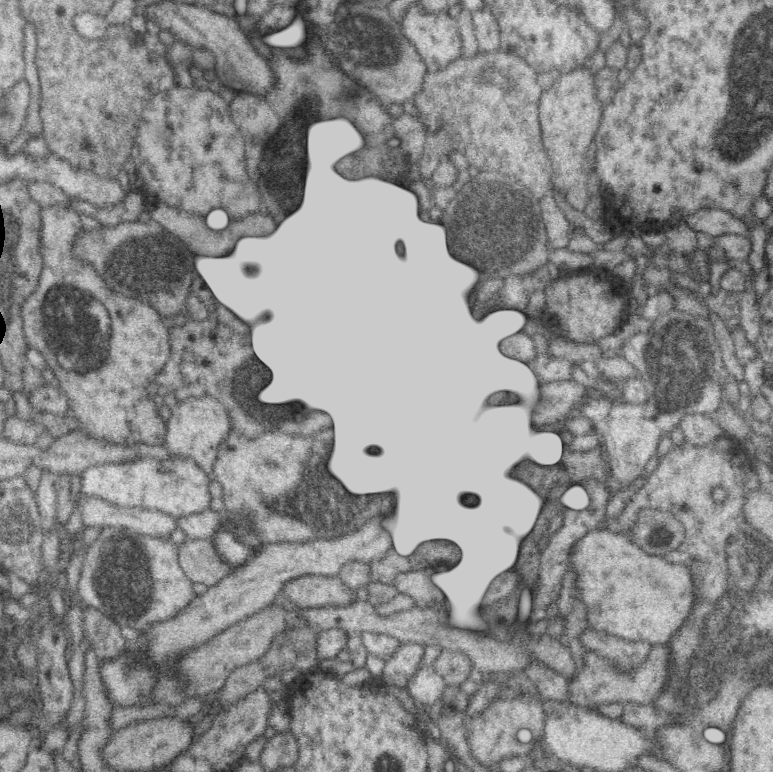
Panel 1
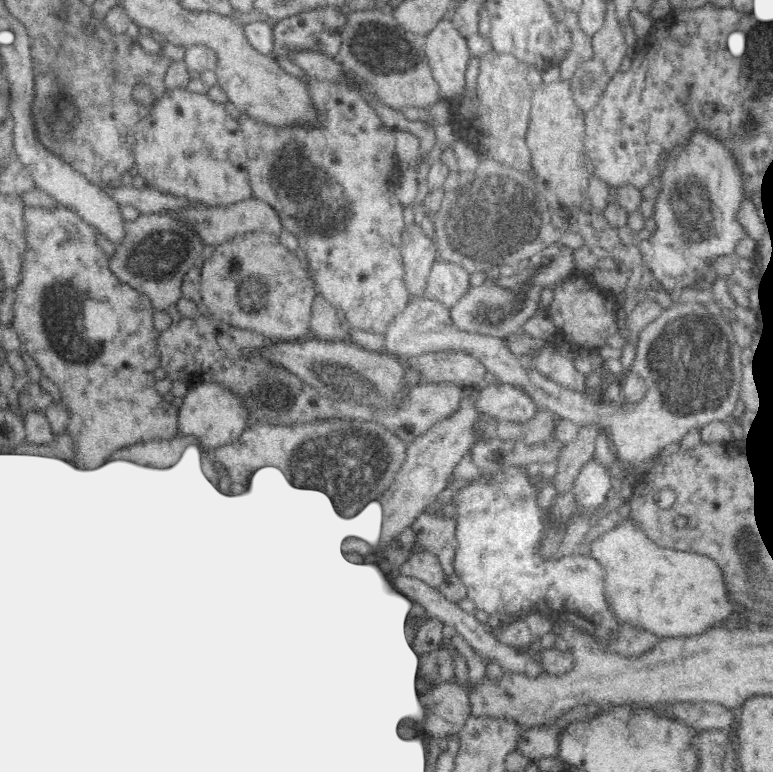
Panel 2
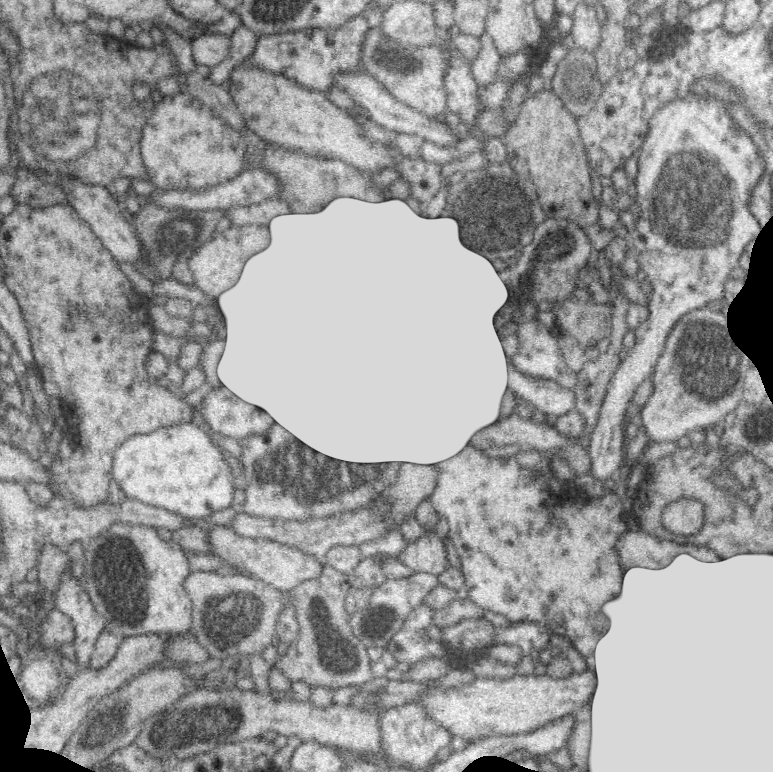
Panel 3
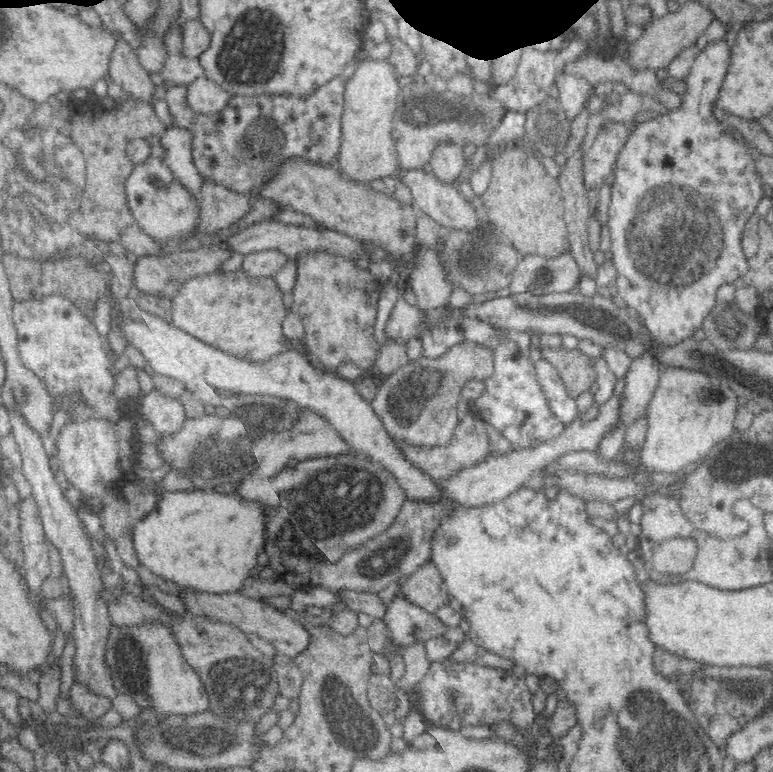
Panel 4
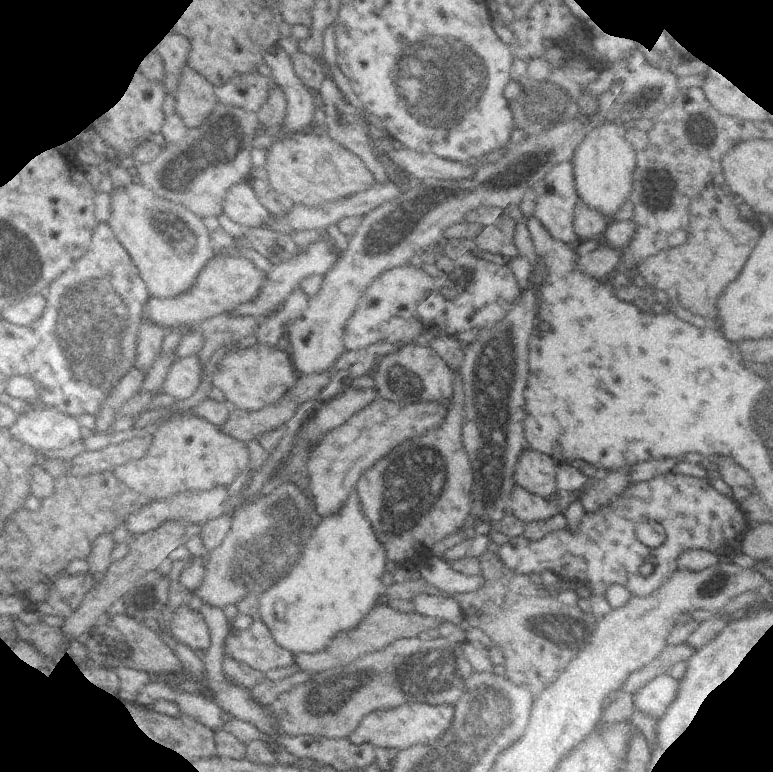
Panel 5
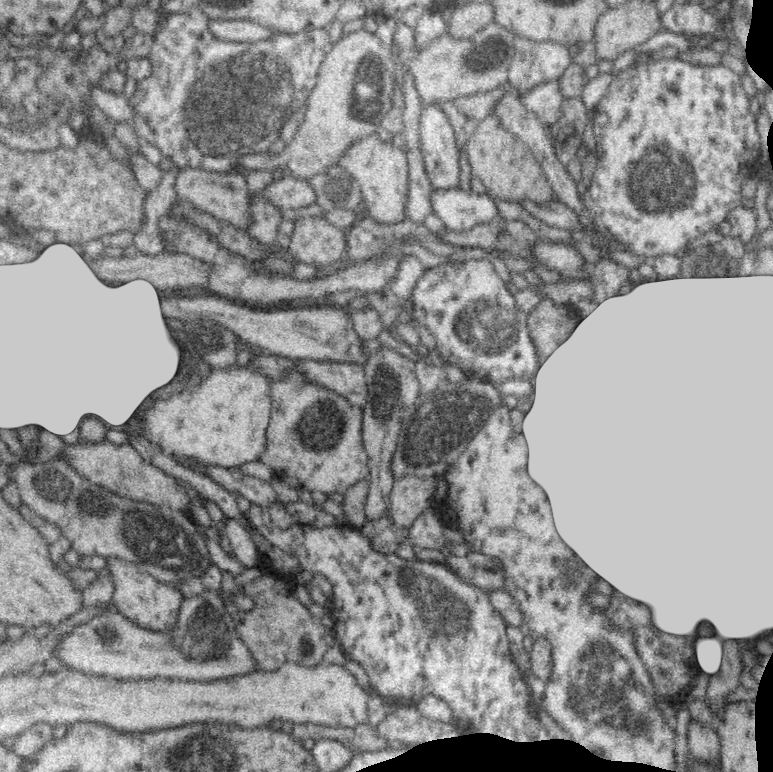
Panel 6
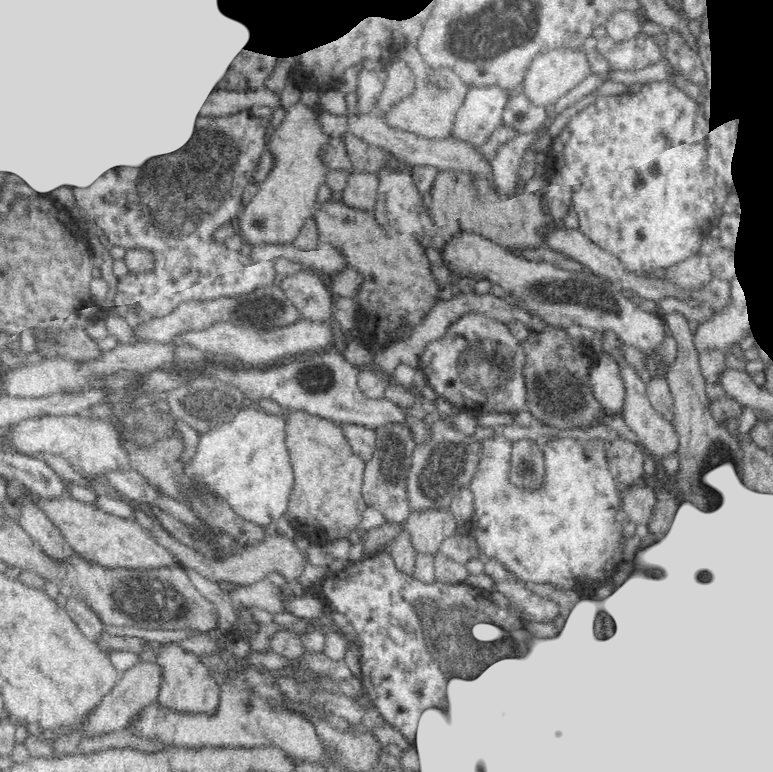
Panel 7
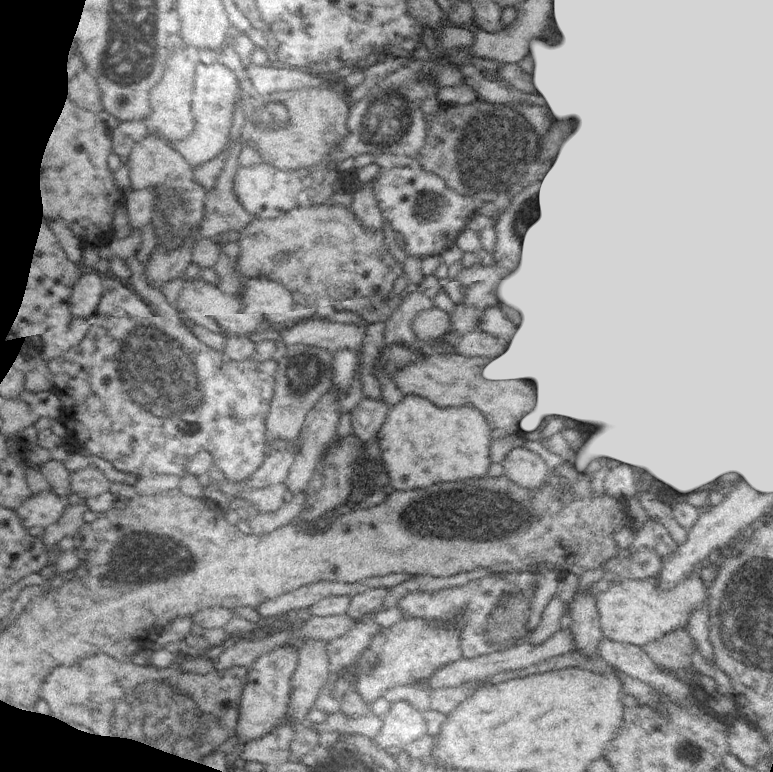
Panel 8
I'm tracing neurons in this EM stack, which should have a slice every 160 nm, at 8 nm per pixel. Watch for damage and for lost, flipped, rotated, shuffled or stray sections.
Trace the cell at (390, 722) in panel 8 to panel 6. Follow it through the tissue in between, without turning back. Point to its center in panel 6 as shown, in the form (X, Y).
(166, 543)

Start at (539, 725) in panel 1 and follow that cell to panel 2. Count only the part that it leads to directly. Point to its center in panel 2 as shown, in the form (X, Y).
(486, 742)

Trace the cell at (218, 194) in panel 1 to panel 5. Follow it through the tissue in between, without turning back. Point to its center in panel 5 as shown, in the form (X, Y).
(41, 426)

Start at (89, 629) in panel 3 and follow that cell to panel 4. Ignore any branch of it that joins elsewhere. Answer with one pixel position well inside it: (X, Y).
(92, 621)

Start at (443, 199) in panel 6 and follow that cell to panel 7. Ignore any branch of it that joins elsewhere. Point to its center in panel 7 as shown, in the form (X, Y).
(563, 299)

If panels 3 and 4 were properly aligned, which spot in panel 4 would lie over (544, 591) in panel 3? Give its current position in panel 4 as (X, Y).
(540, 635)

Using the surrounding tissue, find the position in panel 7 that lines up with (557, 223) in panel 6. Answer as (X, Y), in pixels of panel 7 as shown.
(545, 255)

